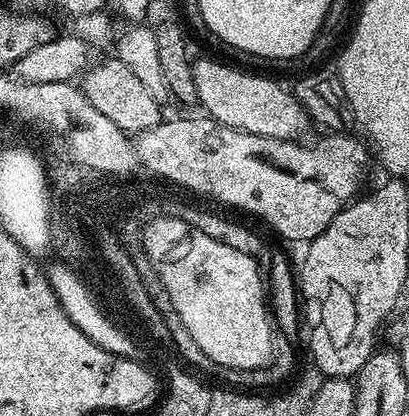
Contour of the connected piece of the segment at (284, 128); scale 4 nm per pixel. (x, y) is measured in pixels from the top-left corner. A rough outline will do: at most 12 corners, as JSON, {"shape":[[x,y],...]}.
{"shape":[[193,60],[197,102],[244,133],[297,140],[311,126],[274,79]]}

